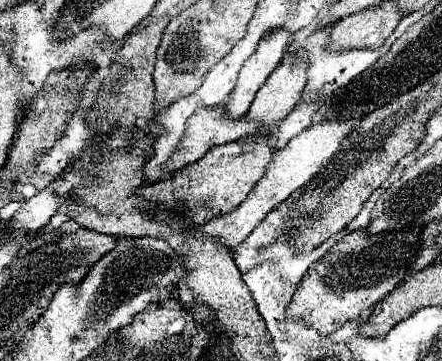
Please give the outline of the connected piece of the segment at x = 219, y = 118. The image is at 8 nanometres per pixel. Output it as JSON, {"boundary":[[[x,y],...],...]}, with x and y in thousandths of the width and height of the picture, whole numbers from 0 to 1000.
{"boundary":[[[500,296],[450,302],[423,330],[423,368],[405,396],[405,413],[396,413],[396,435],[387,435],[387,468],[405,474],[459,435],[468,413],[482,413],[486,402],[505,402],[514,391],[550,385],[572,363],[572,341],[559,341],[554,324],[523,335],[514,319],[505,319]]]}

